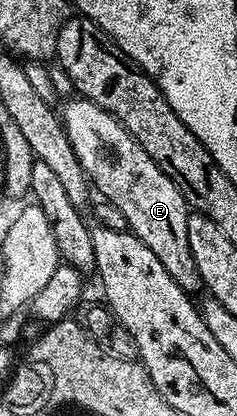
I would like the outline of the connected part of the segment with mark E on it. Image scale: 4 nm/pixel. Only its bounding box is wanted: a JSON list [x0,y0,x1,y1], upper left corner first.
[63,96,202,291]

